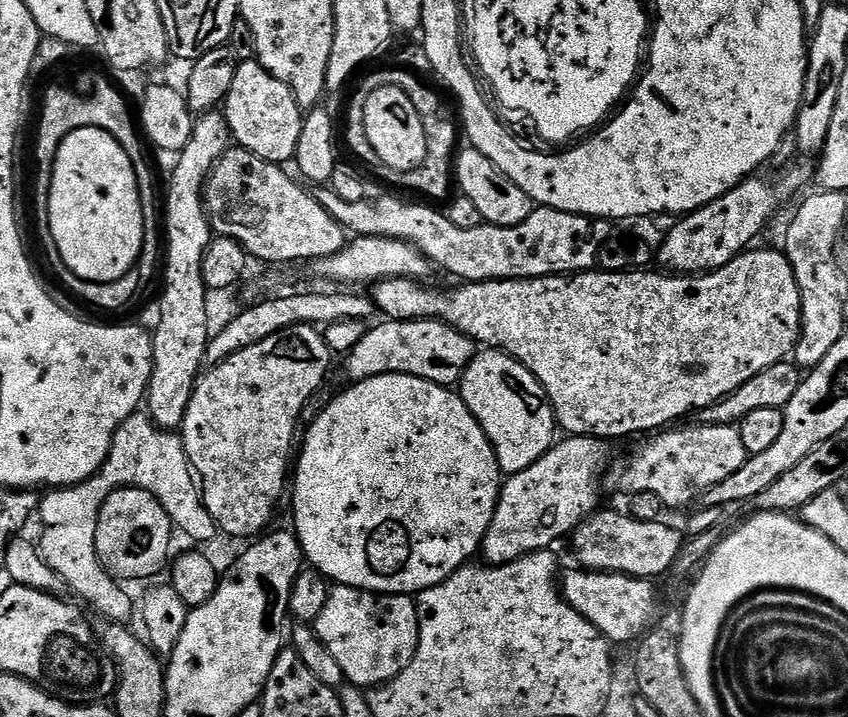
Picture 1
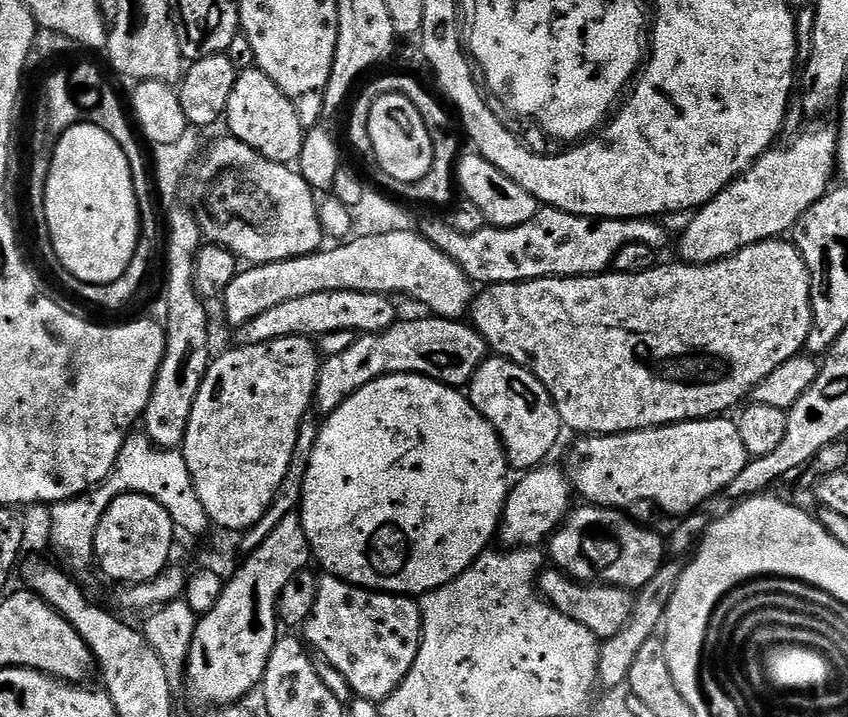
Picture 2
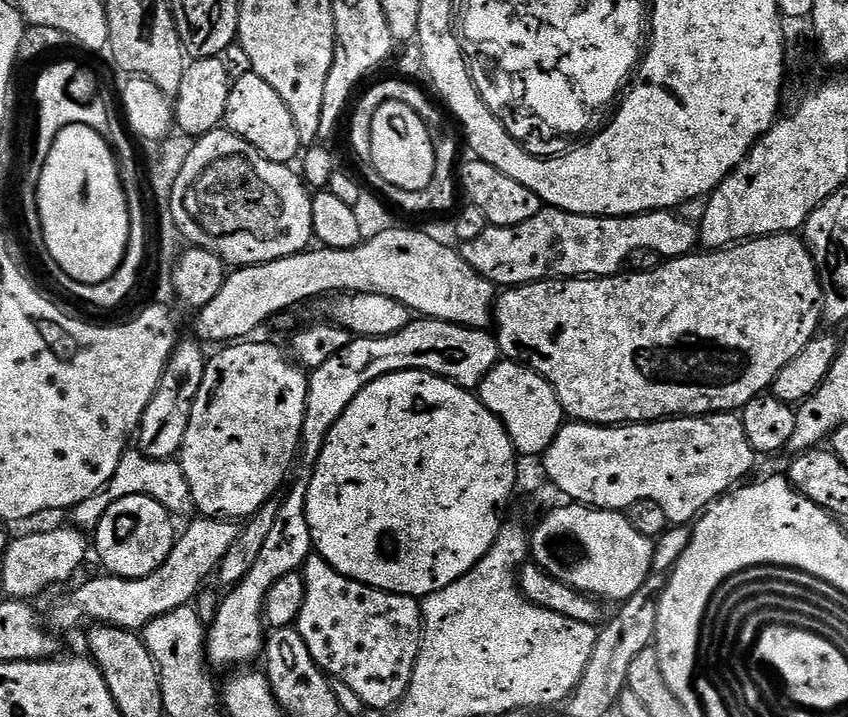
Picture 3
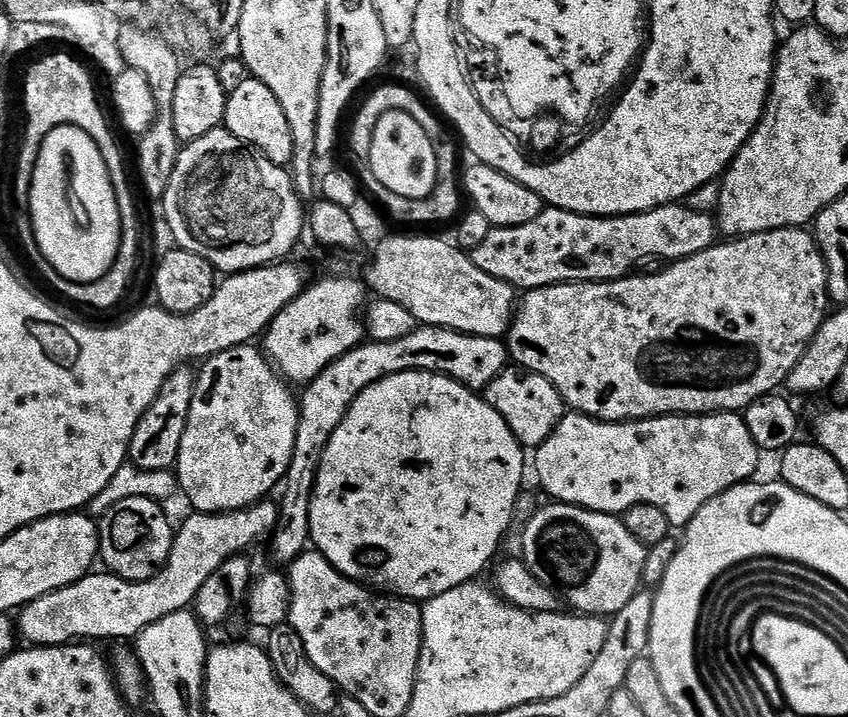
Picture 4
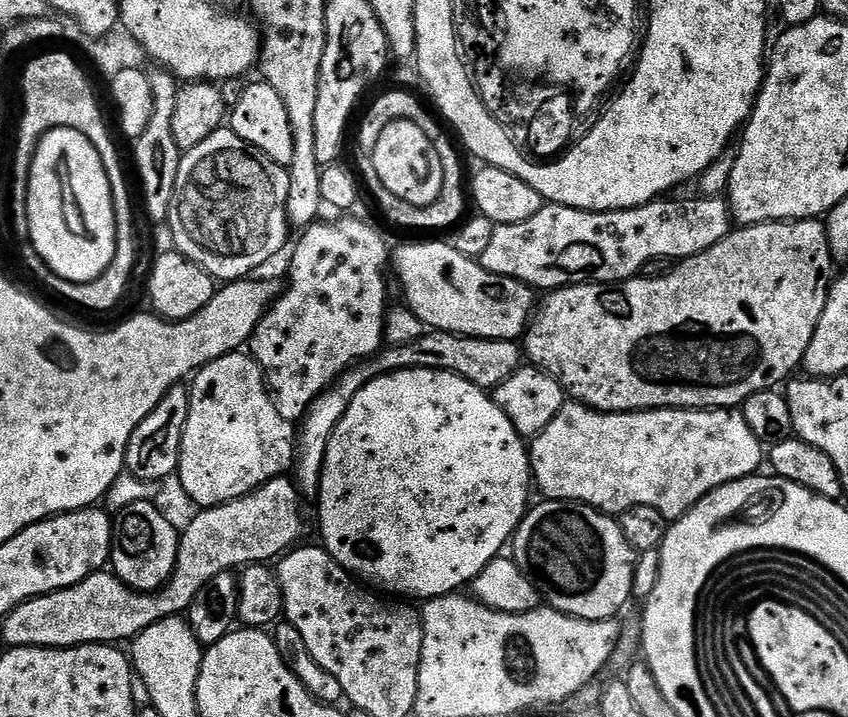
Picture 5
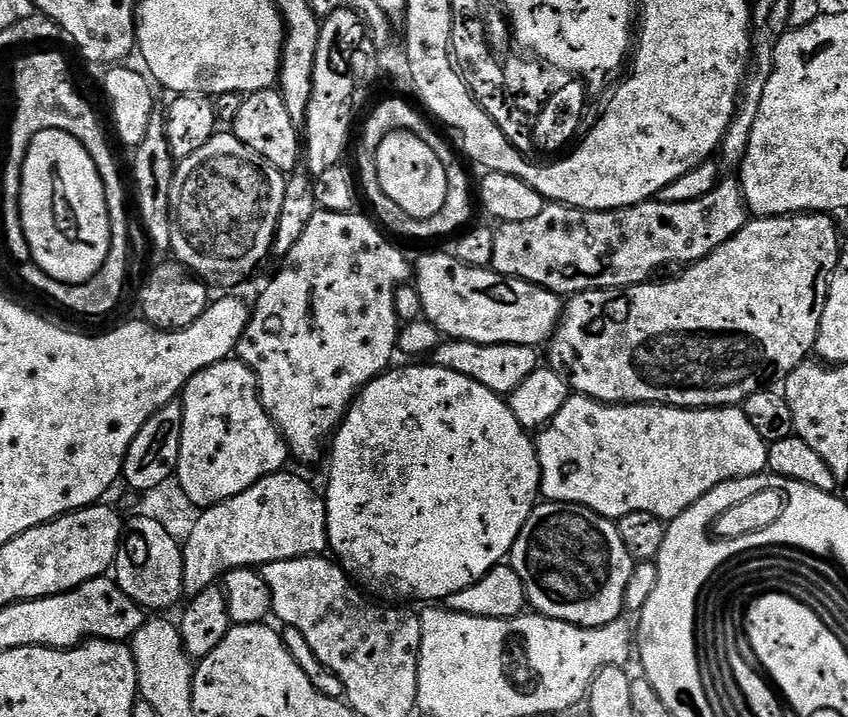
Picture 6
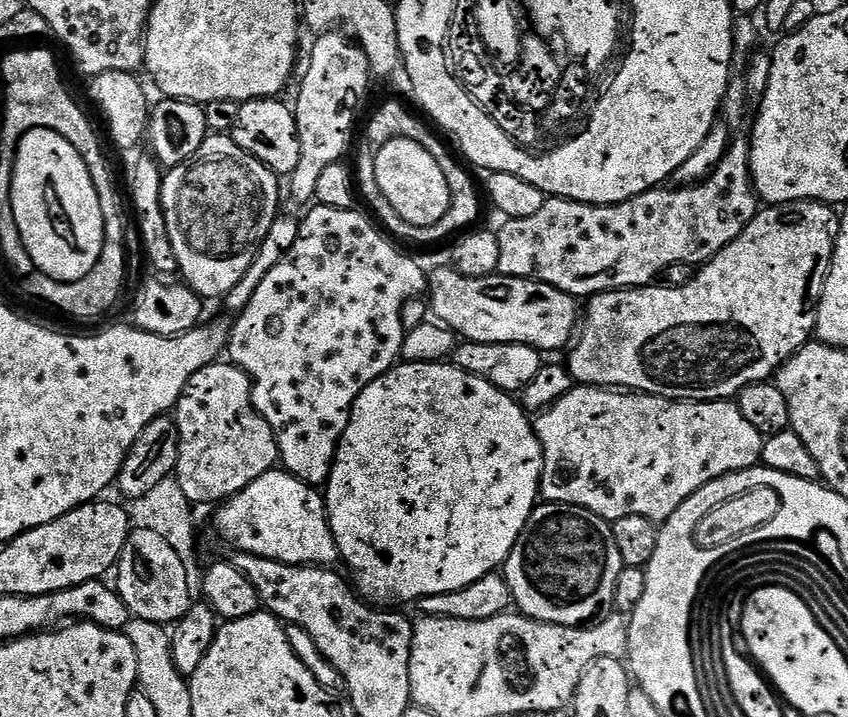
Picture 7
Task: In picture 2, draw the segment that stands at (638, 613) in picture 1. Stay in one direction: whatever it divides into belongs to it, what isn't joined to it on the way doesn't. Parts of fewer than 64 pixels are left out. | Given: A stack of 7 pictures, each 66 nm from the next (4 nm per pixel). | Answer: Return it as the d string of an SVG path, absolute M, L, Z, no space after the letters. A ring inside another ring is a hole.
M545 566L540 571L538 591L549 606L566 614L566 618L574 618L574 622L586 626L586 630L590 630L590 634L594 634L601 642L606 638L614 638L614 634L618 634L618 630L622 630L624 623L632 617L634 596L629 589L576 580L555 566Z

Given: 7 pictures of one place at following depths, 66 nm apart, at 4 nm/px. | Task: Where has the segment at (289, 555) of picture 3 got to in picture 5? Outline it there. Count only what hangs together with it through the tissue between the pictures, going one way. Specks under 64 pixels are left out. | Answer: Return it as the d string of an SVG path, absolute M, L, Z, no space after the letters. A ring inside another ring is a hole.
M425 331L422 338L397 348L388 346L375 358L361 362L349 369L332 387L328 388L308 407L304 419L298 428L298 447L294 461L294 483L300 489L301 497L315 497L320 490L320 475L326 462L326 450L330 438L342 422L342 414L350 406L354 394L362 390L374 377L385 372L399 372L402 368L437 368L443 372L453 372L474 386L485 390L495 390L499 384L506 382L510 374L522 367L522 348L515 340L479 340L473 336L456 336L453 332Z

